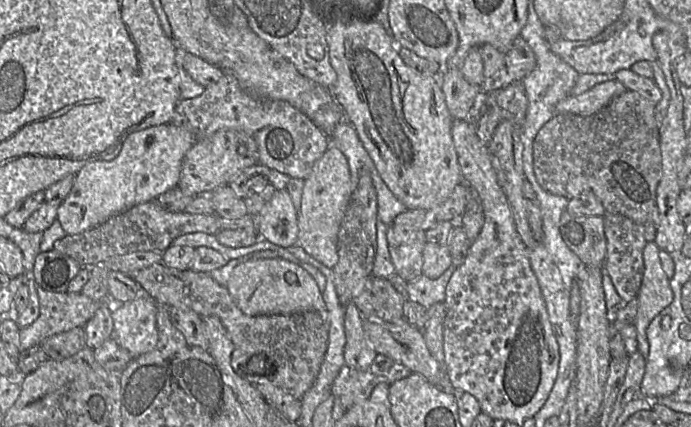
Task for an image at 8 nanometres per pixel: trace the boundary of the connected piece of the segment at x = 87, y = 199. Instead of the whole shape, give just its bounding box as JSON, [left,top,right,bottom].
[57,122,196,235]

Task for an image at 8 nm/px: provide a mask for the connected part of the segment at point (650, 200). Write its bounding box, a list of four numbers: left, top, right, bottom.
[533,90,661,242]

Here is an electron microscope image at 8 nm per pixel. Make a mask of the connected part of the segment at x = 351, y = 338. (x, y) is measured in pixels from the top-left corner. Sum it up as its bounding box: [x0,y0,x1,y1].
[344,303,377,371]

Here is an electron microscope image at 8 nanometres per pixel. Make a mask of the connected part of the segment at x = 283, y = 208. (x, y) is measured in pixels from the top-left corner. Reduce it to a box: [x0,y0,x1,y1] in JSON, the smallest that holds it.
[257,189,298,248]

